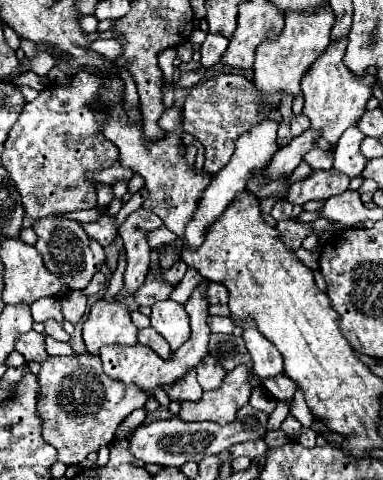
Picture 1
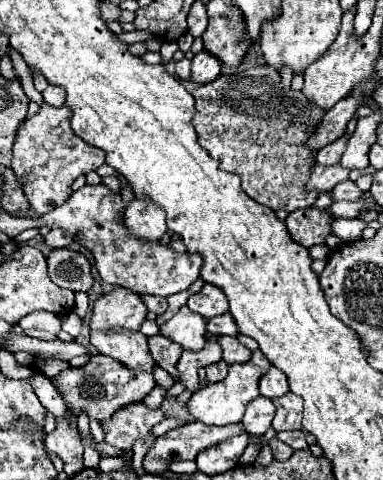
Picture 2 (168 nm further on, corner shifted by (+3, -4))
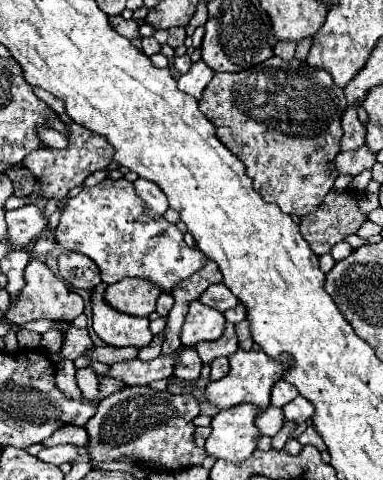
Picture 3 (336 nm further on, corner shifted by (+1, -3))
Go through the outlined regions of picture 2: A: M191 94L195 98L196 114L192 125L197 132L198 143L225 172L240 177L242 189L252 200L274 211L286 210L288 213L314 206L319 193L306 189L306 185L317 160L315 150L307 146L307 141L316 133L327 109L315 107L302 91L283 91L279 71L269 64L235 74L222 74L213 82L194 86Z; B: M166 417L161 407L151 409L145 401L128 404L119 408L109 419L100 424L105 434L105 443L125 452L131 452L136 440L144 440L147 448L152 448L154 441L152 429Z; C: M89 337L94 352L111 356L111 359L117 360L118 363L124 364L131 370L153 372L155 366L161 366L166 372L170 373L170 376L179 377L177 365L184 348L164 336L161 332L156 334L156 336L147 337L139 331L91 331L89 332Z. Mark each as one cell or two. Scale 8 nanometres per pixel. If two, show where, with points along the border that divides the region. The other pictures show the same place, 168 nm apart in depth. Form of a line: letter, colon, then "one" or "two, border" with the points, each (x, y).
A: one
B: one
C: two, border (149, 337), (147, 340), (148, 348), (151, 358), (157, 365)

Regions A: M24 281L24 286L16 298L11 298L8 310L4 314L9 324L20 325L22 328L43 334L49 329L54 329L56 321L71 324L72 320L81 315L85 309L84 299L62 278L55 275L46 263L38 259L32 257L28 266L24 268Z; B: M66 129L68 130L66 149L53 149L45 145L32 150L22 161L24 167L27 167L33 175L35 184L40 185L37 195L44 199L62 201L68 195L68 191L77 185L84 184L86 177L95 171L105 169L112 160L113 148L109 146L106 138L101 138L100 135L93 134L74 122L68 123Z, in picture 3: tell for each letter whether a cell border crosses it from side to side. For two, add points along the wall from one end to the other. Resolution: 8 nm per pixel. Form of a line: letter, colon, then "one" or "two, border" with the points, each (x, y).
A: two, border (55, 321), (49, 317), (42, 317), (20, 325)
B: one

